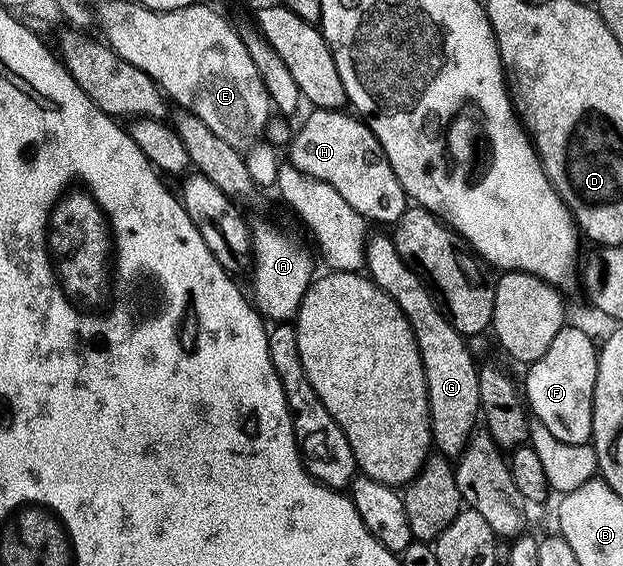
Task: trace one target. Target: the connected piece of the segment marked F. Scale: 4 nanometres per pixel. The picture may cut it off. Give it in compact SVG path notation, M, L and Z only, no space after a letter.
M565 324L557 336L553 336L553 344L545 352L545 356L526 367L527 379L522 379L521 386L530 413L557 440L565 440L565 444L588 444L593 432L593 396L595 381L599 371L599 350L597 342L590 338L579 326Z

